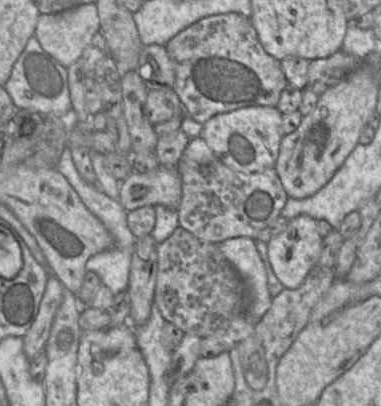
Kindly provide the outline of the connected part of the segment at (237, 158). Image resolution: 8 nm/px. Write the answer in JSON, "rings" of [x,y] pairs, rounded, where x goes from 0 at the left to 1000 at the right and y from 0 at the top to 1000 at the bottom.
{"rings":[[[656,261],[575,278],[530,305],[525,337],[538,345],[570,392],[638,426],[719,414],[732,382],[740,281],[714,261]]]}

